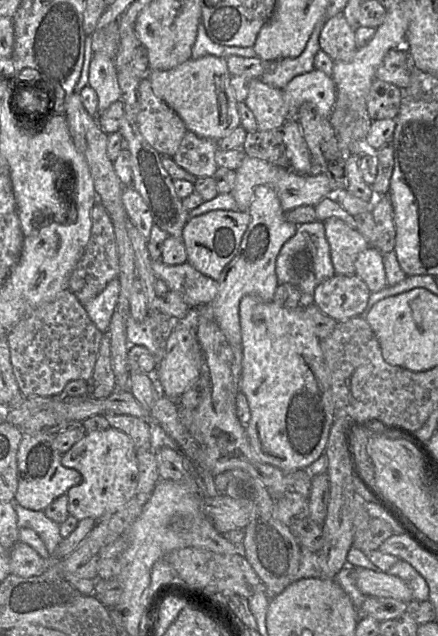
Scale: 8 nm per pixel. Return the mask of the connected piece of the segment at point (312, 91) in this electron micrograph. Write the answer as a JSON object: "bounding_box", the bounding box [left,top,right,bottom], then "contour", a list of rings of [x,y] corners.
{"bounding_box":[282,68,337,118],"contour":[[[316,68],[295,76],[282,91],[288,107],[288,118],[295,118],[305,103],[313,105],[322,116],[329,117],[337,96],[332,76]]]}

